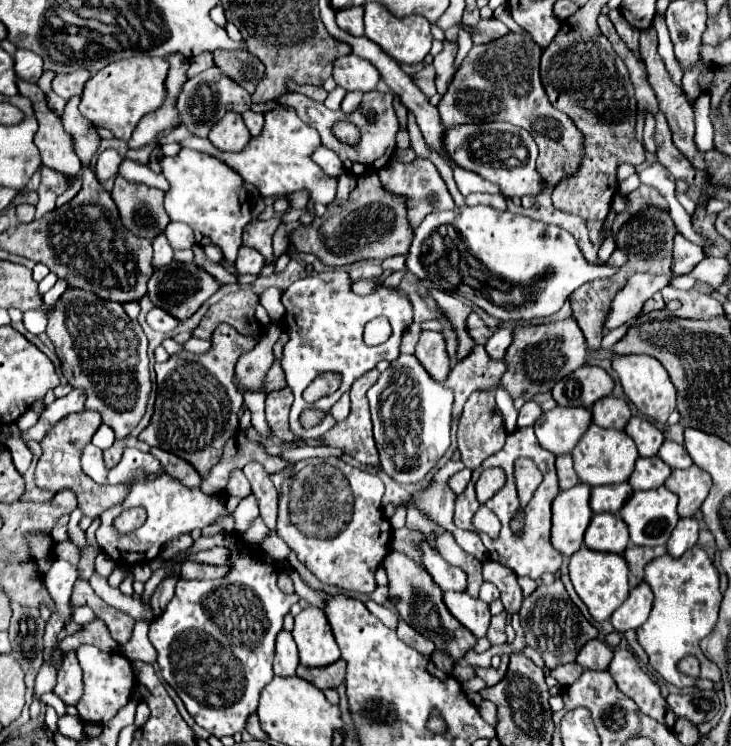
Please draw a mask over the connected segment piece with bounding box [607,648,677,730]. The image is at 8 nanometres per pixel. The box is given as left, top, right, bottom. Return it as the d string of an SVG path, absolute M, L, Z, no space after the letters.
M617 648L607 670L621 688L621 692L627 694L643 714L673 730L677 716L669 710L667 702L659 692L659 686L653 684L653 680L639 668L631 650Z

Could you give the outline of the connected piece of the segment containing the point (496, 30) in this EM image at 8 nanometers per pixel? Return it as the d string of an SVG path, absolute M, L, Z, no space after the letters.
M491 18L491 20L481 20L475 28L473 28L473 44L485 44L485 42L491 42L495 38L501 38L509 34L509 28L499 22L497 18Z

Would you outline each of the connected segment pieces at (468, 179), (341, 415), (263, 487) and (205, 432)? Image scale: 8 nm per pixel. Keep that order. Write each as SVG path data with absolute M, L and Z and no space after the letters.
M453 166L453 174L455 174L455 182L457 182L457 188L461 190L463 196L471 194L471 192L491 192L491 194L499 194L499 188L487 180L483 180L481 176L473 174L473 172L467 172L463 168L457 168Z
M344 393L341 398L333 405L330 413L337 422L343 421L350 412L351 400L350 393Z
M249 462L245 468L243 468L251 488L253 488L253 494L259 502L259 510L261 510L261 518L263 522L267 524L267 528L271 532L277 530L277 492L275 492L275 486L269 478L269 474L265 472L265 468L259 464L259 462Z
M219 324L219 328L213 332L211 348L205 354L181 350L167 362L155 364L155 414L151 424L139 434L139 440L191 462L201 476L207 474L207 468L219 460L219 452L223 452L223 444L231 438L231 432L237 432L239 428L237 412L241 410L243 396L233 382L233 370L239 356L253 350L255 344L255 336L243 336L229 324Z

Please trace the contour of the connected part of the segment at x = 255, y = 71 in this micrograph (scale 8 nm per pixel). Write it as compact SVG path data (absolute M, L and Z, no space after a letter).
M215 50L213 56L215 56L215 66L219 66L219 70L225 76L235 80L249 94L255 92L257 84L265 76L263 62L257 56L249 54L247 50Z

